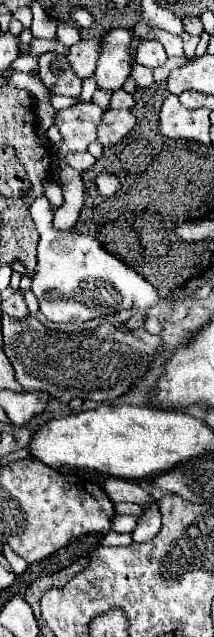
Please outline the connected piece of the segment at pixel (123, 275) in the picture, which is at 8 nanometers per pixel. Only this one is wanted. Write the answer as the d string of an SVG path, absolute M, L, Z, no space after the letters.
M45 196L35 198L29 212L41 234L31 290L37 296L39 310L47 320L57 324L69 324L103 318L121 310L145 312L163 300L163 296L153 284L149 284L145 278L141 278L141 274L137 274L133 268L109 254L95 238L79 238L81 234L75 232L53 230L51 202Z

